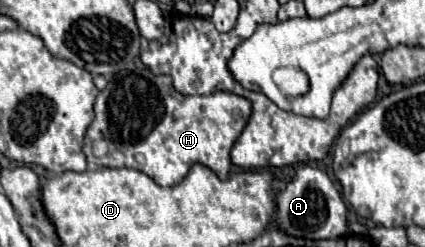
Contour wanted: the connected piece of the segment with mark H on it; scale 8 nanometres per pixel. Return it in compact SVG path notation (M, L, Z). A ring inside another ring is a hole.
M127 70L125 74L117 74L105 90L101 90L95 98L95 118L85 132L83 152L89 162L107 166L107 168L133 168L145 172L159 186L175 186L179 184L193 164L203 164L211 168L221 180L229 178L231 172L231 148L235 140L241 136L247 120L251 116L251 100L231 94L231 92L215 92L209 96L181 96L173 90L169 76L155 76L151 70ZM103 138L109 144L109 154L103 158L95 158L91 154L91 144Z

